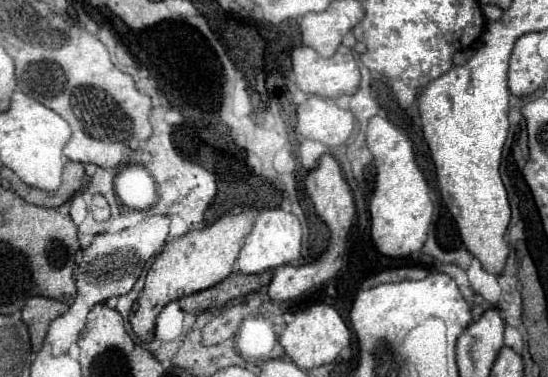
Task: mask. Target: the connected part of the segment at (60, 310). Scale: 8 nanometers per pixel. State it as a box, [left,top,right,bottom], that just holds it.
[22,296,66,352]

